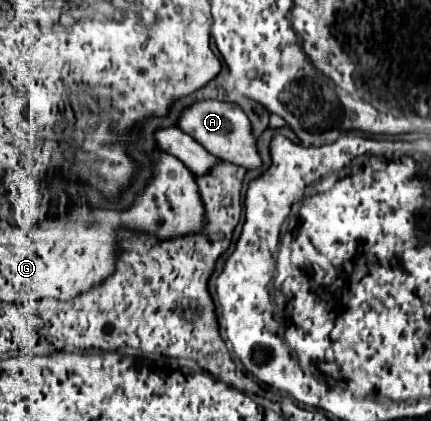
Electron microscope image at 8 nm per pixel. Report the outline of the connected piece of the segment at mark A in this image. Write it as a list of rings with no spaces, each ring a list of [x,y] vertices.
[[[225,101],[195,103],[193,107],[189,107],[183,113],[179,127],[181,127],[181,131],[185,131],[193,139],[197,139],[211,155],[215,155],[223,161],[237,163],[239,167],[245,167],[247,171],[259,169],[263,165],[261,155],[257,151],[257,139],[253,137],[253,131],[251,131],[251,123],[249,123],[247,115],[243,113],[243,109],[239,109],[237,105],[231,105]]]

